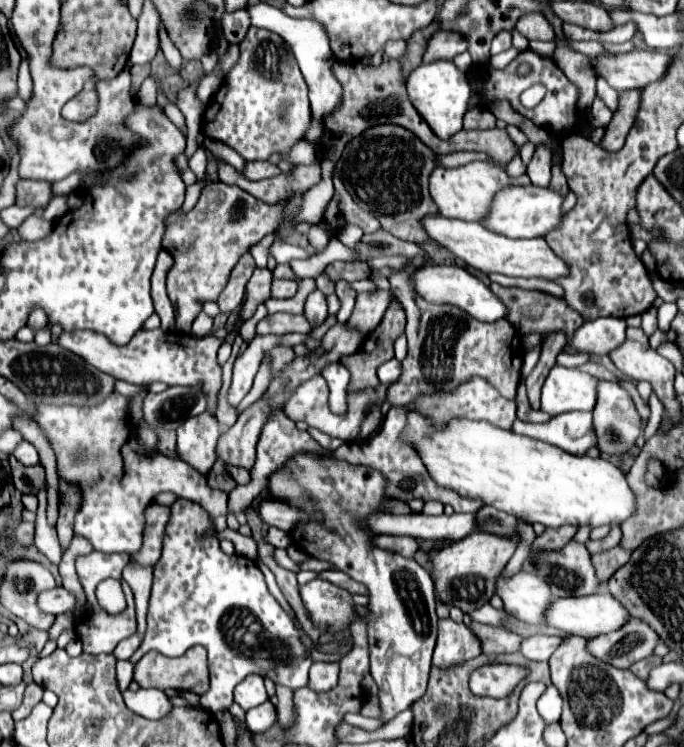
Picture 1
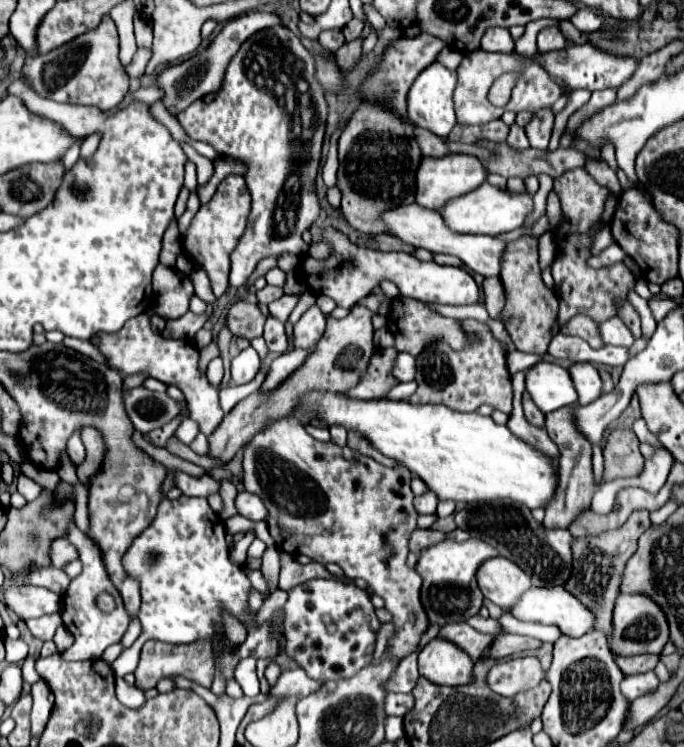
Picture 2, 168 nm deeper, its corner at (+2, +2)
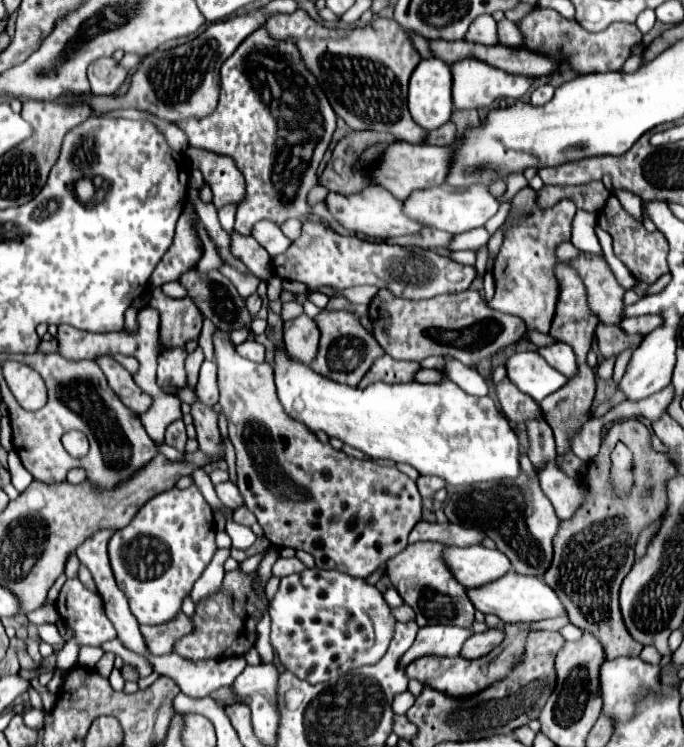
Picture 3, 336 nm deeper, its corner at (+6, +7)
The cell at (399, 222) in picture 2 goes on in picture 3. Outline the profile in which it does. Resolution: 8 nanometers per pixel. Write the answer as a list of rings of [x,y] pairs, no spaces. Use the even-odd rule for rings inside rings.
[[[366,186],[362,192],[350,194],[350,196],[330,192],[324,202],[326,202],[328,212],[334,216],[334,220],[338,220],[340,226],[346,228],[346,230],[366,232],[370,236],[384,236],[384,238],[414,234],[414,232],[422,230],[422,226],[418,222],[410,220],[402,212],[402,202],[398,198],[390,196],[390,192],[386,192],[384,188],[378,188],[378,186]]]

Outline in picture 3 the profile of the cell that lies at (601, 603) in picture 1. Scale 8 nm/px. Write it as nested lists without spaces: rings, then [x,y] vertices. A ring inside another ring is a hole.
[[[514,568],[506,572],[506,576],[500,576],[490,584],[482,584],[478,588],[466,588],[466,594],[476,610],[480,610],[482,614],[496,614],[502,622],[538,622],[566,614],[556,592],[548,584],[544,584],[536,576],[518,574],[514,572]]]

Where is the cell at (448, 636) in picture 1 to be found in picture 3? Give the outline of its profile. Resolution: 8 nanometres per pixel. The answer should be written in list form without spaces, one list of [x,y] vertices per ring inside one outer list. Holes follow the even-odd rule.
[[[518,622],[518,624],[506,624],[504,626],[504,640],[500,644],[500,648],[496,646],[488,656],[484,658],[478,658],[478,660],[464,660],[460,656],[456,658],[444,658],[444,656],[422,656],[418,660],[414,660],[412,664],[406,666],[406,676],[408,680],[418,680],[422,682],[424,686],[430,686],[430,688],[438,688],[438,692],[446,694],[446,696],[460,696],[460,698],[466,698],[466,696],[474,696],[482,690],[486,690],[488,686],[494,684],[494,680],[504,680],[514,668],[516,664],[520,662],[520,658],[524,656],[524,644],[526,644],[526,638],[530,634],[530,628],[528,624],[524,622]]]

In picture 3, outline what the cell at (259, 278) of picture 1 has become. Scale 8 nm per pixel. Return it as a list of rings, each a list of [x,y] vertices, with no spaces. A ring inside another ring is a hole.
[[[196,348],[196,350],[194,350],[192,354],[188,354],[188,358],[186,358],[184,368],[186,368],[186,378],[188,378],[190,390],[196,388],[196,382],[198,382],[198,370],[200,370],[202,360],[204,360],[204,356],[202,356],[202,350],[200,350],[200,348]]]

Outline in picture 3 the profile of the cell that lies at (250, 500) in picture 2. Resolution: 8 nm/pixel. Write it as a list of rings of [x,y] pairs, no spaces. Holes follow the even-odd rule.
[[[222,482],[222,484],[216,484],[216,494],[220,498],[220,502],[232,510],[244,506],[244,500],[242,500],[242,494],[238,492],[238,488],[232,484],[232,482]]]

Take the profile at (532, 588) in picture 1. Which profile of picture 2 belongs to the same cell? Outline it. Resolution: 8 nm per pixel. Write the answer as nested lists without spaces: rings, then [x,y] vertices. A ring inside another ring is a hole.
[[[494,557],[478,569],[478,587],[486,599],[508,611],[532,587],[532,581],[514,561]]]

